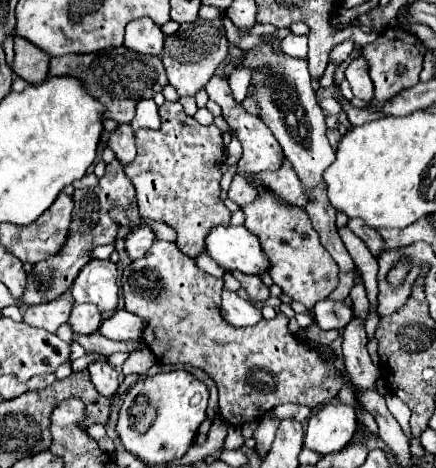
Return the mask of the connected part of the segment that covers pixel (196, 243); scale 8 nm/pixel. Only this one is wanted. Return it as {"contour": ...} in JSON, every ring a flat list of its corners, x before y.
{"contour":[[164,102,160,106,160,118,162,126,158,130,142,128,136,132,138,154,134,162,122,168,136,188,140,216,170,224,178,232,178,248,190,258,196,258,206,250,204,238,210,228,230,224,230,210,220,200,222,132,214,124,202,126,192,116,186,116,180,102]]}

